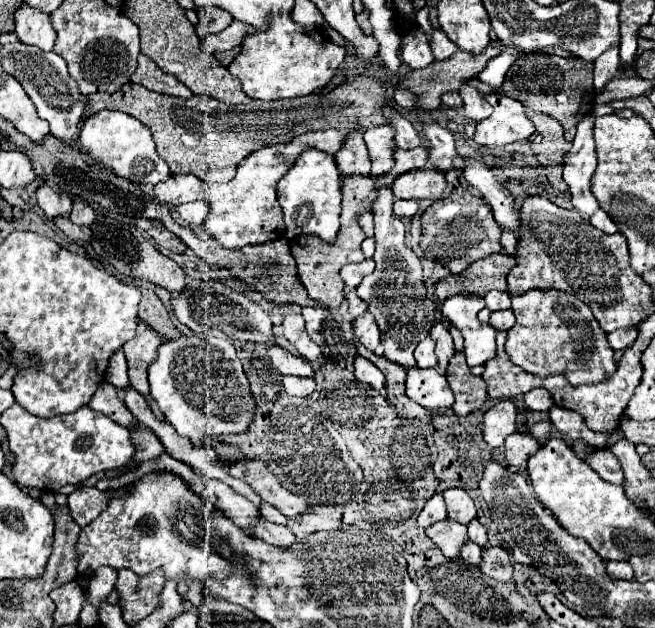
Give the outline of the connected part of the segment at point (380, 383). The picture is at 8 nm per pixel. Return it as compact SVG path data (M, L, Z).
M358 355L356 361L354 361L354 375L356 375L358 381L372 385L376 391L382 391L382 389L384 389L386 377L382 375L382 371L380 371L374 363L370 363L368 359L364 359L364 357L360 357L360 355Z

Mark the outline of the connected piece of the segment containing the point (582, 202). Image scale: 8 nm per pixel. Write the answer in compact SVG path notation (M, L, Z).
M584 115L578 121L572 149L564 155L564 181L572 193L572 205L576 211L588 217L598 209L598 201L590 193L590 179L596 171L596 147L592 127L594 115Z

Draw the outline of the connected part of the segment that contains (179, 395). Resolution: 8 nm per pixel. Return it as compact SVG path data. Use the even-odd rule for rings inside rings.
M180 337L160 345L158 359L148 369L148 382L150 395L168 423L192 443L204 443L210 437L228 433L246 433L256 417L250 383L228 339ZM172 373L178 373L178 389Z

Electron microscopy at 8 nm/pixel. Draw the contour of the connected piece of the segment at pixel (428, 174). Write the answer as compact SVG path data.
M432 167L402 173L392 185L396 199L416 199L416 201L418 199L436 201L442 197L444 189L446 189L444 175Z

